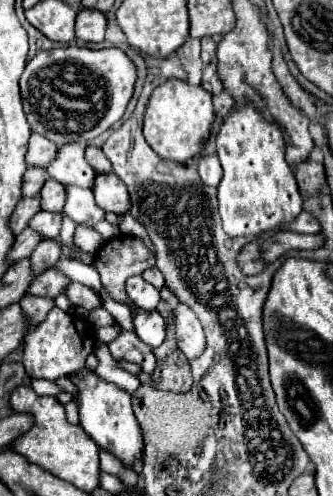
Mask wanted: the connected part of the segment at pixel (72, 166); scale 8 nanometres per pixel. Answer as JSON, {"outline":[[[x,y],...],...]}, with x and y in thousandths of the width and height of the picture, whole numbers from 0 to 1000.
{"outline":[[[213,286],[177,298],[171,319],[141,335],[141,351],[189,371],[225,371],[243,379],[279,379],[291,347],[255,323],[255,298],[237,286]]]}

